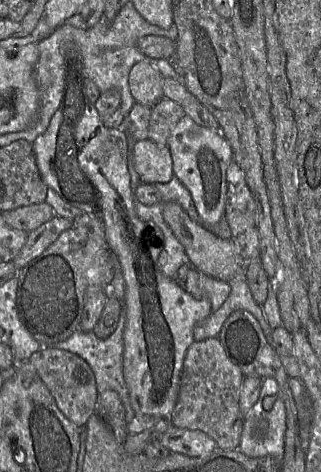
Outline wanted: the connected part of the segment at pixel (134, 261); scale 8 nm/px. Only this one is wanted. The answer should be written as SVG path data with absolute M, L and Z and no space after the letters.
M74 41L61 42L60 52L65 60L65 87L59 108L52 116L47 130L38 136L32 143L34 156L36 158L37 167L39 169L40 176L47 187L52 188L56 193L71 206L81 209L84 212L92 214L99 218L105 227L106 242L112 255L115 255L121 265L125 281L125 296L123 300L123 308L126 313L125 327L123 331L123 375L129 392L131 406L136 414L156 416L161 419L168 419L172 414L174 407L178 400L179 385L181 380L181 373L183 368L184 359L188 348L195 342L194 340L194 328L195 326L209 317L212 313L211 302L209 299L196 299L192 294L188 293L185 289L181 288L178 282L169 278L161 271L158 259L160 253L163 250L162 239L159 238L156 230L149 226L147 223L142 221L134 206L134 192L131 186L131 175L128 169L127 158L128 158L128 137L123 128L123 122L119 128L107 128L103 120L100 118L98 111L94 104L88 99L85 87L84 87L84 71L83 71L83 59L79 47Z

